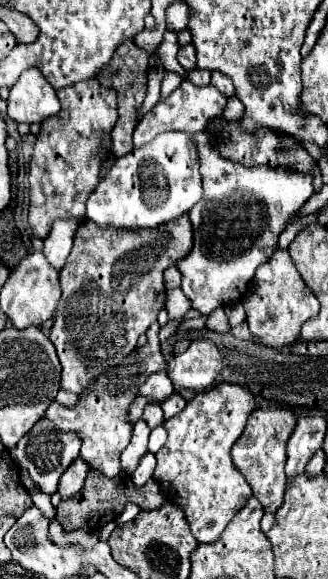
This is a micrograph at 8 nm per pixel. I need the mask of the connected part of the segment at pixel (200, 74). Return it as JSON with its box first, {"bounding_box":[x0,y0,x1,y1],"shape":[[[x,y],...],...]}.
{"bounding_box":[187,70,211,86],"shape":[[[193,70],[187,72],[189,74],[189,82],[193,82],[195,86],[207,86],[211,80],[211,72],[209,70]]]}

